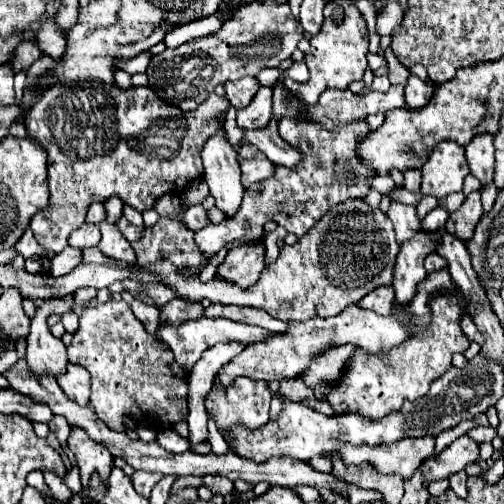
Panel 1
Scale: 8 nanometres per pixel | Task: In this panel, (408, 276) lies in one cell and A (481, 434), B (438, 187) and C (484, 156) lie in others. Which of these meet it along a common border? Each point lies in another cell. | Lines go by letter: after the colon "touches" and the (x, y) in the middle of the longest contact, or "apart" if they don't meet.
A: apart
B: apart
C: apart

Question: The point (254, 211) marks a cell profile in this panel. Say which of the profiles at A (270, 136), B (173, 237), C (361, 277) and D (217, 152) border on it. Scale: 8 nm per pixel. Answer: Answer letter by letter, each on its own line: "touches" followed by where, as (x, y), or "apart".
A: touches (293, 168)
B: touches (199, 246)
C: touches (328, 210)
D: touches (239, 205)

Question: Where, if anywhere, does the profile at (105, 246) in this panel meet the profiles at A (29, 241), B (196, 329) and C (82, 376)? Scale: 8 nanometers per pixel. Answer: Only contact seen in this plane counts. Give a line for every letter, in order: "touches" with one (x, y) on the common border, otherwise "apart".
A: apart
B: apart
C: apart

